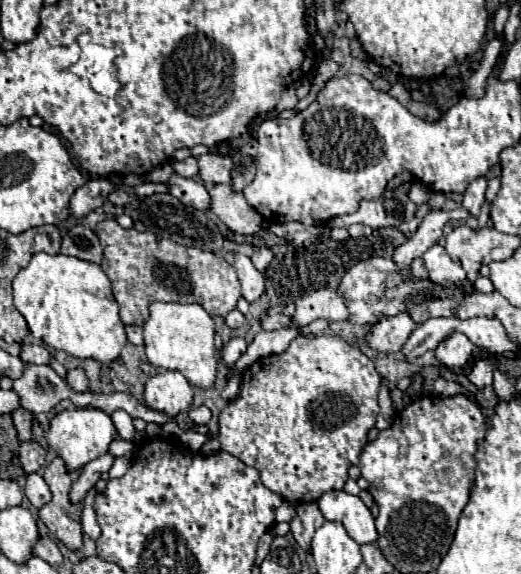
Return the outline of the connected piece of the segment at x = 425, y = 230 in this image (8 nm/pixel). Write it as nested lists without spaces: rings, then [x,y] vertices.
[[[461,206],[452,211],[448,210],[432,210],[422,224],[418,226],[418,230],[412,234],[410,240],[406,240],[406,244],[402,244],[400,248],[396,248],[394,252],[394,264],[400,268],[400,272],[406,276],[410,274],[410,264],[414,258],[420,258],[432,244],[438,242],[438,238],[442,236],[444,224],[452,220],[465,220],[470,217],[469,213]]]

